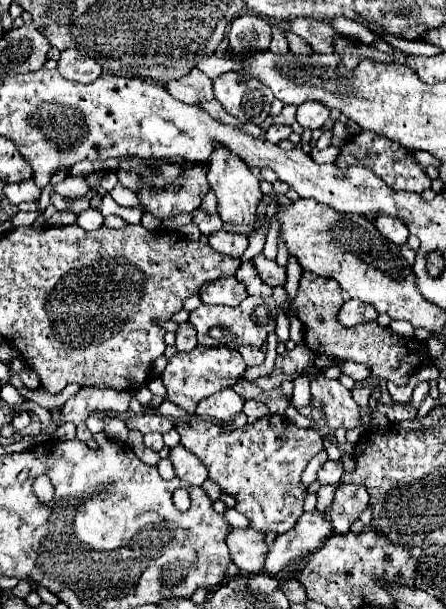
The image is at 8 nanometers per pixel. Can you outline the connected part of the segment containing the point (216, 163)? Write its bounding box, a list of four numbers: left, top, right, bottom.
[207,143,263,223]

